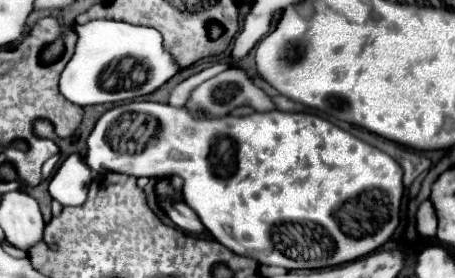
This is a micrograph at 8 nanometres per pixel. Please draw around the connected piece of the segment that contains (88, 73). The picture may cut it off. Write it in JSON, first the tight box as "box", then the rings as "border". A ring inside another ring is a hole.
{"box":[59,19,181,107],"border":[[[99,19],[99,21],[89,21],[85,25],[77,25],[77,47],[67,63],[65,71],[61,73],[59,89],[63,91],[63,97],[73,101],[75,105],[87,107],[87,105],[97,105],[103,103],[118,104],[137,99],[143,95],[149,95],[157,91],[163,83],[167,83],[175,73],[181,71],[181,67],[175,63],[173,55],[165,49],[163,37],[157,29],[151,27],[135,27],[129,23],[119,23],[119,21],[109,21],[109,19]],[[121,59],[133,59],[135,63],[143,63],[147,67],[147,81],[143,85],[135,85],[129,89],[123,89],[117,85],[115,89],[103,89],[101,77],[103,71],[113,63],[117,65]]]}

